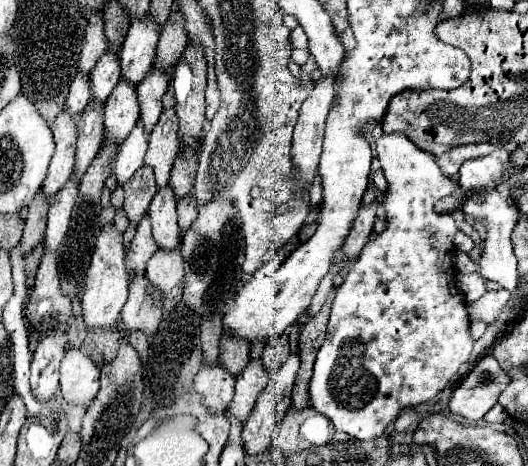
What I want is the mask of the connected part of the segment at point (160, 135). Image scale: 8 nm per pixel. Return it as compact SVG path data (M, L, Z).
M163 108L157 126L149 134L149 150L145 156L145 164L153 166L155 170L155 182L159 188L167 186L169 172L179 150L181 150L181 142L177 142L175 108Z

